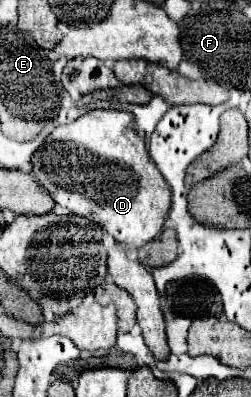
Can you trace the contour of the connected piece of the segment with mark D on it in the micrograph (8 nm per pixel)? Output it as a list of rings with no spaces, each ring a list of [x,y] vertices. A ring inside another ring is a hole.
[[[93,109],[93,111],[85,113],[83,117],[79,117],[77,121],[69,123],[69,125],[61,125],[61,127],[57,127],[57,129],[45,139],[45,143],[41,145],[41,149],[33,155],[33,173],[35,173],[37,181],[39,181],[39,183],[51,193],[51,197],[55,199],[57,205],[69,209],[69,211],[75,213],[75,215],[87,217],[89,221],[97,223],[97,225],[103,227],[103,229],[105,229],[105,231],[107,231],[117,243],[125,243],[127,247],[131,247],[131,249],[137,251],[137,249],[141,249],[145,243],[157,239],[157,237],[161,235],[161,231],[163,231],[165,215],[169,213],[169,207],[171,207],[171,189],[169,189],[167,181],[163,179],[163,175],[159,173],[159,169],[155,167],[155,163],[151,161],[149,151],[145,149],[145,139],[141,139],[141,137],[137,135],[137,131],[135,131],[135,127],[133,127],[133,115],[131,115],[131,113],[125,113],[125,111],[113,111],[113,109]],[[77,189],[81,189],[81,191],[83,191],[83,189],[91,189],[93,195],[91,195],[91,193],[83,193],[83,195],[79,193],[79,195],[75,195]]]

